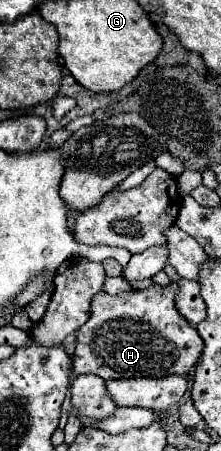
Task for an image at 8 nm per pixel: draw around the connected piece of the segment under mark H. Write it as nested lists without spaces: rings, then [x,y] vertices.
[[[177,283],[151,285],[123,295],[99,293],[91,301],[91,317],[77,329],[77,349],[73,355],[73,373],[93,373],[101,379],[131,377],[185,377],[203,353],[203,339],[185,317],[175,309]]]

